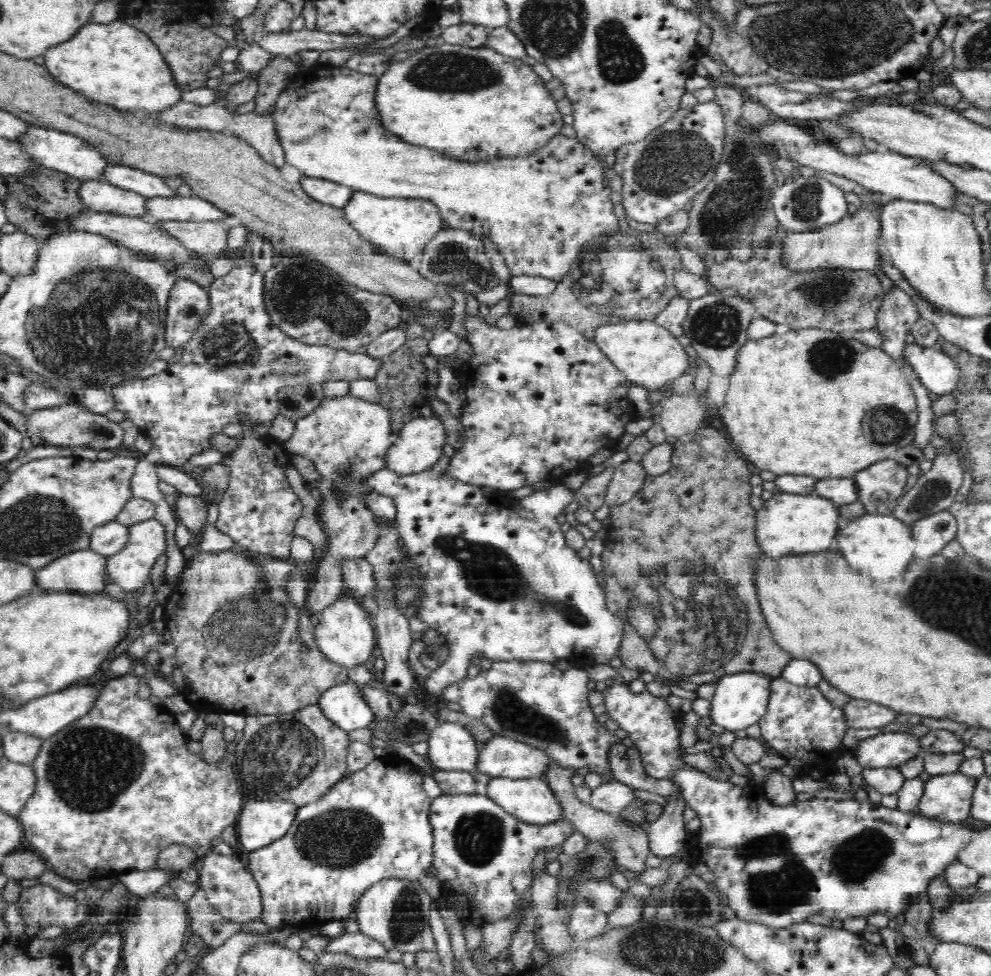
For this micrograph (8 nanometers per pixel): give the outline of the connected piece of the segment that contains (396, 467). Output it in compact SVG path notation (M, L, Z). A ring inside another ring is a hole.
M419 415L412 418L399 430L393 444L390 445L388 454L385 456L385 468L393 470L396 474L418 474L428 470L443 454L447 431L442 424L442 418L438 418L437 415L430 417Z

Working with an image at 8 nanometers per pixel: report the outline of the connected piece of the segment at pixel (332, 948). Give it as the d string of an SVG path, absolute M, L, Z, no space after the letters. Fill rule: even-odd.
M342 933L340 936L331 938L326 944L326 951L344 953L353 958L385 959L389 951L382 943L372 937L360 933Z

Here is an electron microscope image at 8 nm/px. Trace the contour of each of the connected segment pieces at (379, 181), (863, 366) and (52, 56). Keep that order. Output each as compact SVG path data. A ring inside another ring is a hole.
M317 61L310 69L299 71L286 88L278 95L275 102L275 109L271 114L274 121L275 131L282 148L285 152L285 159L288 164L292 164L294 168L298 168L299 172L304 177L314 177L324 180L334 181L344 186L352 188L354 191L364 191L384 198L418 198L423 201L432 202L439 209L444 226L449 226L452 230L466 230L479 241L490 240L496 244L498 251L504 258L504 263L510 269L511 277L530 275L543 278L550 278L551 281L557 284L570 273L574 265L580 261L580 256L588 248L591 250L604 250L607 248L607 242L612 236L612 232L619 233L620 224L618 216L612 210L610 194L612 189L608 186L608 176L604 178L604 166L598 160L600 154L594 154L591 148L580 142L577 137L568 138L564 135L557 134L550 142L536 150L534 154L518 156L518 158L498 158L496 162L480 162L480 164L466 164L466 162L456 162L450 160L449 156L440 154L436 150L430 150L425 146L416 146L413 143L408 143L404 139L390 134L381 123L381 115L378 114L375 94L377 93L377 84L380 75L362 74L360 71L350 70L345 66L330 65Z
M818 327L790 330L784 335L771 335L769 338L748 340L747 344L737 353L734 372L729 378L729 388L725 394L725 412L722 421L725 422L724 432L730 437L732 444L746 457L748 462L758 471L770 470L776 475L805 474L816 476L818 479L847 478L854 473L864 470L867 466L876 464L880 460L893 458L900 450L913 443L915 426L917 423L917 406L910 386L909 379L901 371L898 364L882 348L864 345L849 334L842 334L832 330L820 330Z
M115 19L108 24L90 20L88 24L82 25L68 41L46 49L41 55L44 56L43 65L58 82L64 86L70 86L72 90L78 90L80 94L92 100L98 100L98 102L118 109L143 111L147 114L160 113L160 110L167 109L181 101L180 86L174 82L173 71L161 55L159 48L146 33L120 19Z

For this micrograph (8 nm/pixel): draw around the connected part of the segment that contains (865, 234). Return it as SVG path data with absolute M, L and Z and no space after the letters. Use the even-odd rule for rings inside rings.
M875 193L871 204L862 204L861 209L855 214L847 214L835 224L826 226L818 231L805 231L790 233L785 240L784 259L786 267L794 273L812 273L822 270L846 269L866 270L880 278L882 291L885 295L892 291L894 283L882 273L882 258L878 252L878 237L881 237L880 212L882 212L882 196Z

